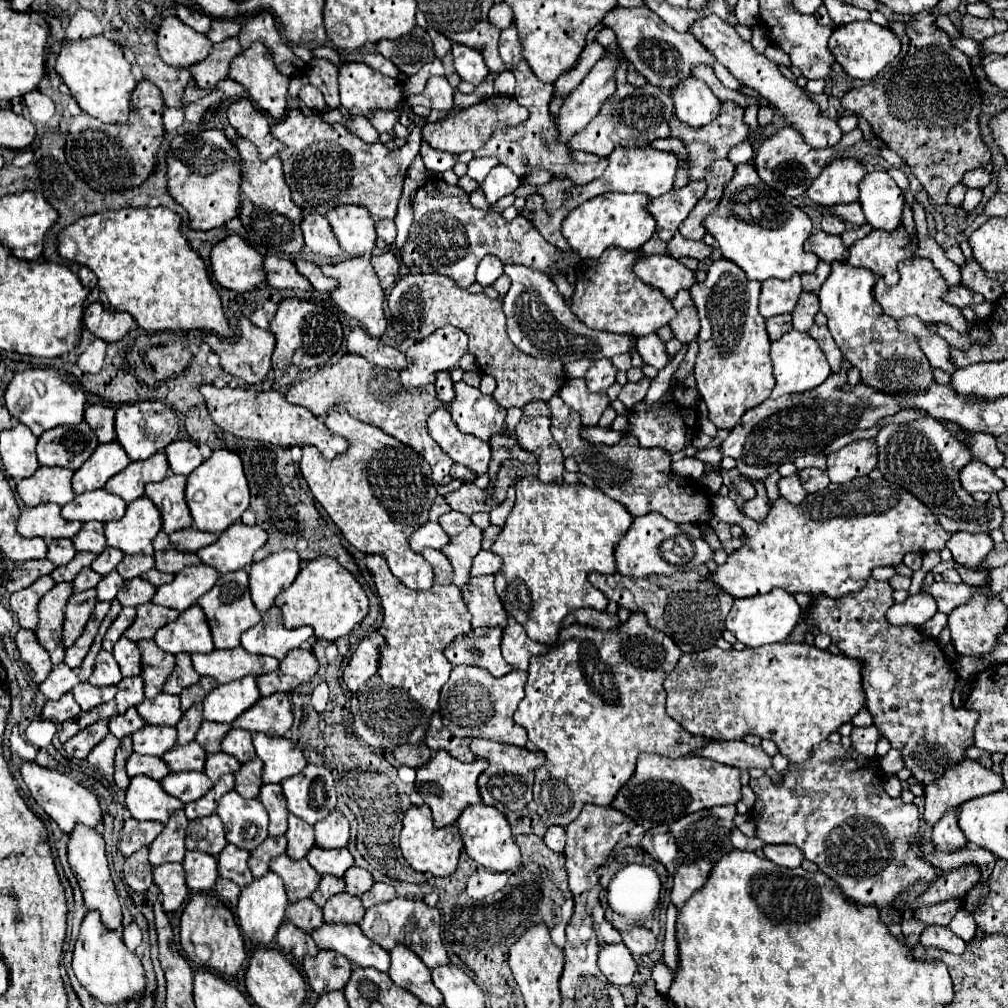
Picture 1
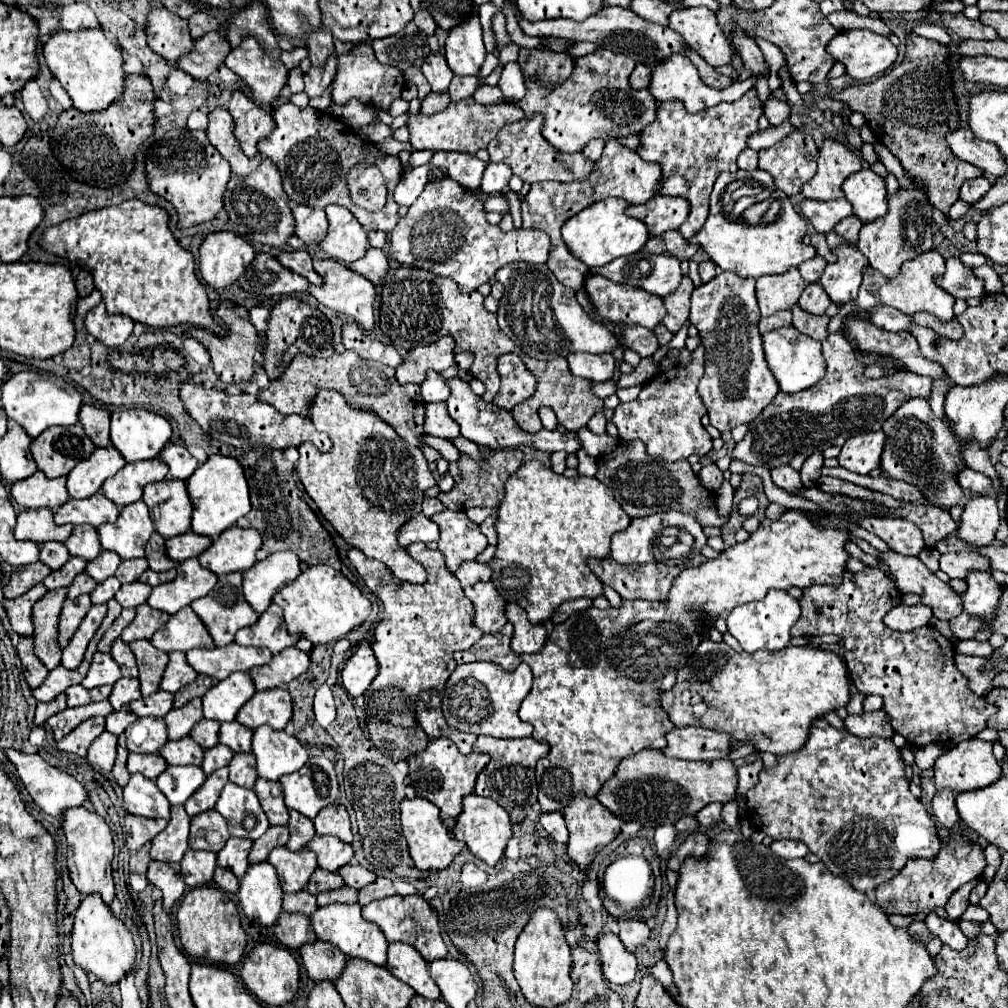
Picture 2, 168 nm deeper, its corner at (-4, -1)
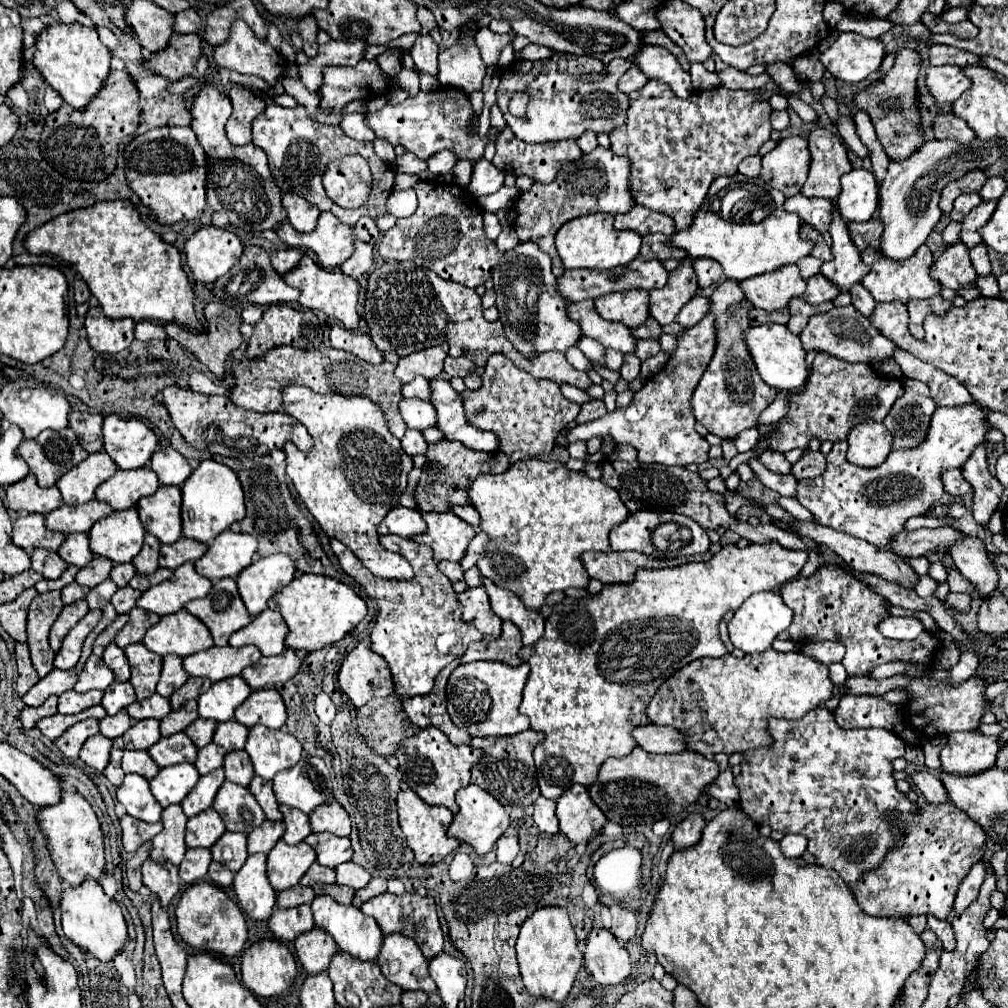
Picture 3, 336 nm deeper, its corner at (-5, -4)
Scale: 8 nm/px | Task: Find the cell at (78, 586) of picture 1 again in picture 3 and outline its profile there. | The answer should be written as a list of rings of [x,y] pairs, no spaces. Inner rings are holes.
[[[71,583],[71,585],[67,585],[67,587],[61,589],[61,599],[63,599],[65,605],[71,605],[71,603],[87,597],[87,591],[89,589],[83,587],[83,585],[79,585],[79,583]]]

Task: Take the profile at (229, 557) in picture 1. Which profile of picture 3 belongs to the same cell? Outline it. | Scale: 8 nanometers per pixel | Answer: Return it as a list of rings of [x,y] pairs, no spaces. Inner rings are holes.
[[[223,531],[213,539],[207,553],[195,561],[195,569],[199,575],[207,579],[223,579],[237,577],[239,571],[251,565],[253,555],[257,551],[257,539],[247,533]]]

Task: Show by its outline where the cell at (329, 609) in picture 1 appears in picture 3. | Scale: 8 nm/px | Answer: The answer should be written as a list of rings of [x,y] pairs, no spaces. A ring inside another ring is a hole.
[[[297,575],[287,587],[283,587],[279,593],[269,599],[269,609],[275,609],[281,613],[289,627],[289,635],[285,637],[285,647],[289,649],[305,649],[305,651],[317,651],[323,647],[329,647],[343,639],[365,615],[367,605],[365,601],[355,595],[355,591],[337,579],[323,577],[323,575]]]

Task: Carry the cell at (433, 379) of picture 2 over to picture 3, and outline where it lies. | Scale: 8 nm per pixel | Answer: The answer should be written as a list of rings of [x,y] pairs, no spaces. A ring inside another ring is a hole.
[[[417,377],[411,383],[401,387],[401,395],[403,397],[417,397],[417,399],[429,399],[431,397],[431,389],[429,389],[429,381],[425,377]]]

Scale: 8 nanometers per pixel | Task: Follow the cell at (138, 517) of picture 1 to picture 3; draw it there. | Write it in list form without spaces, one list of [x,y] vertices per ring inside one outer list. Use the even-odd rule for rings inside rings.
[[[135,507],[113,511],[91,527],[89,547],[95,555],[107,557],[113,563],[127,563],[141,551],[145,537],[145,527],[141,525]]]

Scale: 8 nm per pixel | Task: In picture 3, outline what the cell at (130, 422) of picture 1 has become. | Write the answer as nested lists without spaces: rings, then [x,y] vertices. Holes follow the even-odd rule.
[[[107,415],[103,419],[103,451],[119,469],[145,467],[155,451],[155,433],[135,417]]]

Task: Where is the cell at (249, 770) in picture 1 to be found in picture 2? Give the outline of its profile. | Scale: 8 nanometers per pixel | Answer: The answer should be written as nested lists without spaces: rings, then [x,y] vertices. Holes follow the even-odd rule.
[[[236,754],[228,770],[230,770],[230,782],[248,790],[254,788],[258,772],[256,772],[256,760],[252,754]]]

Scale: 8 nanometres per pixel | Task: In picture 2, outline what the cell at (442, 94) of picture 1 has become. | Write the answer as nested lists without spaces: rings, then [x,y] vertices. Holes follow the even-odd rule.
[[[430,54],[424,64],[422,64],[422,72],[428,80],[428,84],[432,86],[432,92],[446,92],[452,80],[452,70],[448,68],[446,60],[440,54]]]

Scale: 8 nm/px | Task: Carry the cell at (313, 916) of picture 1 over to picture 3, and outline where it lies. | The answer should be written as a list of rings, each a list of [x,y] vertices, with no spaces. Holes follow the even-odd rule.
[[[303,885],[289,887],[289,889],[277,893],[277,907],[283,907],[283,909],[297,907],[303,903],[311,903],[313,897],[315,897],[315,893],[311,887],[303,887]]]

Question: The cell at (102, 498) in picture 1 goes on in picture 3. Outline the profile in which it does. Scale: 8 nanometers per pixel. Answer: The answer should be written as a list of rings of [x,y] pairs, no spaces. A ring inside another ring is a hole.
[[[87,501],[85,505],[61,505],[53,509],[49,515],[45,515],[45,527],[49,531],[59,531],[59,533],[85,533],[91,529],[93,523],[99,519],[107,517],[113,509],[103,503],[103,501]]]

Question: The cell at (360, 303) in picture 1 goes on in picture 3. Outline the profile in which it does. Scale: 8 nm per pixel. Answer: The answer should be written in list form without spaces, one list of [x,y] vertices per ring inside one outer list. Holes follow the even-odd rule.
[[[303,255],[299,261],[299,267],[295,267],[291,273],[283,275],[283,281],[289,287],[299,289],[299,305],[303,309],[321,311],[337,321],[343,323],[345,329],[357,329],[359,325],[359,283],[351,279],[349,275],[343,275],[341,271],[327,271],[319,267],[309,255]]]

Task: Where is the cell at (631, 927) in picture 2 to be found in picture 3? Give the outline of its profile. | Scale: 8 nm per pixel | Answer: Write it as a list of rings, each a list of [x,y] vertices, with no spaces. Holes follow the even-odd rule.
[[[615,903],[609,907],[611,915],[613,915],[613,927],[611,927],[611,933],[617,937],[617,941],[625,947],[627,941],[635,935],[637,931],[637,917],[633,911],[625,909],[623,905]]]

